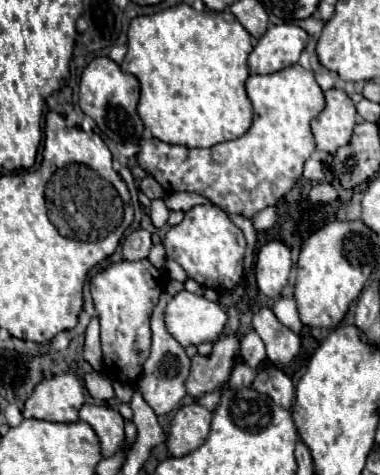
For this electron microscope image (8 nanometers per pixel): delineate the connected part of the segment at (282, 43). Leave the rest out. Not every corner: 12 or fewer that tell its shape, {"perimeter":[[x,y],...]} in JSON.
{"perimeter":[[269,26],[249,54],[255,74],[297,64],[307,32]]}

